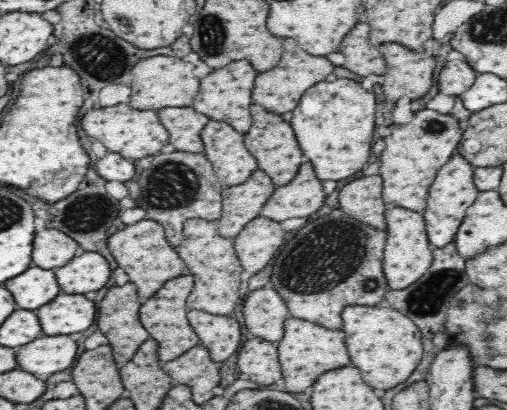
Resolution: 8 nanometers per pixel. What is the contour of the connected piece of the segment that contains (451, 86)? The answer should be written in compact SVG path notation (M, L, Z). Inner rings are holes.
M448 61L438 75L440 93L450 95L450 97L462 95L464 91L468 91L469 87L472 87L478 73L464 61Z

